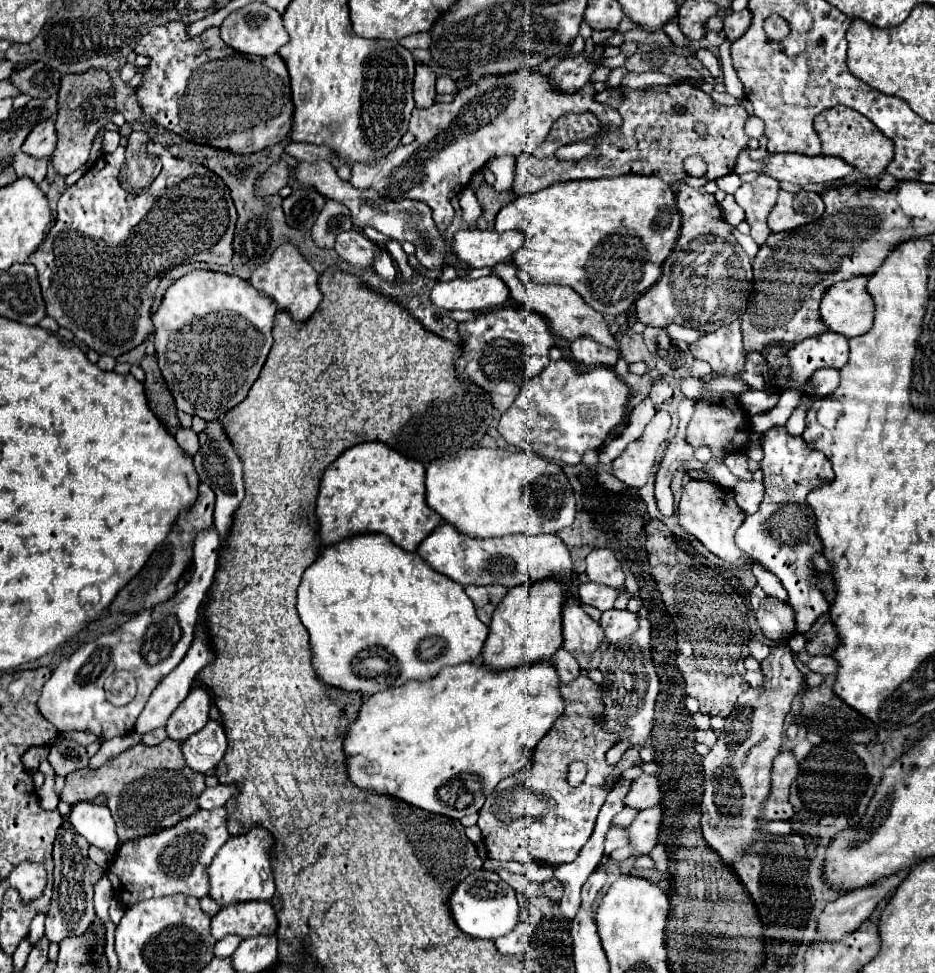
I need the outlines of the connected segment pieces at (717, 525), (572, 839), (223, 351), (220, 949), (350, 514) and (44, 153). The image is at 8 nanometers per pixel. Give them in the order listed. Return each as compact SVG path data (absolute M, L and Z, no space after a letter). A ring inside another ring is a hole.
M692 479L682 487L682 497L680 497L678 509L680 509L680 515L678 515L680 525L688 533L696 535L698 541L702 541L714 555L718 555L726 563L738 563L742 567L748 563L748 557L744 557L744 553L740 553L740 549L734 543L734 533L742 525L746 515L736 505L734 493L730 489L724 489L712 481Z
M580 675L576 681L572 681L568 685L562 683L560 695L566 701L566 709L556 719L552 729L536 745L530 765L526 769L522 769L520 773L500 781L496 785L496 789L490 793L490 797L486 799L482 811L478 813L480 815L478 827L482 829L484 843L486 843L492 859L504 859L504 861L514 859L518 863L524 863L524 861L530 861L530 857L532 857L534 861L542 863L542 851L580 851L580 847L592 835L600 807L604 805L604 801L608 797L606 781L612 777L612 771L616 769L616 765L610 765L604 755L608 749L612 749L616 745L616 733L610 733L600 723L600 715L606 709L604 701L602 701L602 687L596 685L588 675ZM570 761L584 761L588 765L588 775L586 775L584 783L580 783L578 787L572 787L566 781Z
M196 269L180 277L164 293L160 309L154 313L154 345L158 367L176 399L176 407L188 415L198 415L206 421L222 419L226 411L236 407L250 391L260 375L260 369L272 349L272 327L276 319L278 303L264 293L252 289L252 285L238 275Z
M228 935L228 937L224 937L222 941L218 941L218 943L216 943L214 953L216 953L218 957L230 957L230 955L234 953L234 949L240 945L240 941L242 941L242 937Z
M368 441L346 449L324 471L316 515L320 523L322 543L338 543L344 537L358 533L384 533L398 547L416 551L418 545L442 523L442 517L428 509L424 465L404 457L392 447Z
M46 119L44 123L36 125L32 129L32 133L26 137L22 151L32 155L32 157L50 157L52 151L56 149L56 127L54 127L54 119Z

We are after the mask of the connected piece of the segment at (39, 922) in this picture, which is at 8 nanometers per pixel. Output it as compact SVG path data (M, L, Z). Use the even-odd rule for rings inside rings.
M36 913L30 923L30 943L34 945L44 935L44 913Z

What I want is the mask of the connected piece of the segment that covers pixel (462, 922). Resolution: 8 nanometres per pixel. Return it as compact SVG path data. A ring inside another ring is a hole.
M476 871L468 875L452 893L452 915L456 925L474 939L492 939L508 935L520 923L520 905L516 891L500 879L498 873L490 871Z

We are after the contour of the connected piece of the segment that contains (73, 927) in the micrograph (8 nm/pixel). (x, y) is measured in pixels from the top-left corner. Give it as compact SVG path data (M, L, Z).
M66 819L54 841L54 895L50 903L50 911L46 913L46 937L50 941L60 943L64 937L70 935L80 935L88 929L88 925L96 919L94 913L94 883L104 875L104 869L98 867L90 857L88 857L88 847L90 843L76 833L72 823Z

